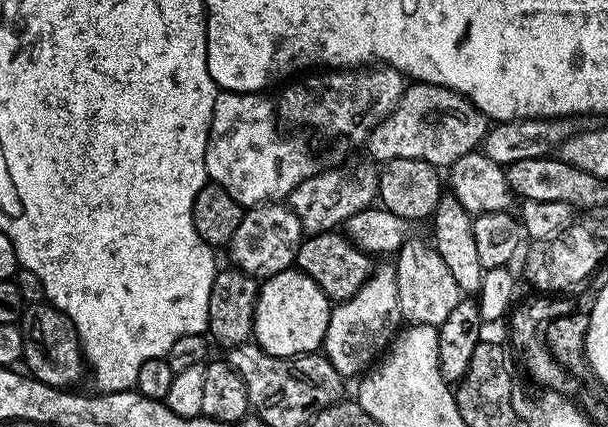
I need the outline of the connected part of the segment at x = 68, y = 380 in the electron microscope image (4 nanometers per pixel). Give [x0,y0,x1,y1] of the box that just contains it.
[19,301,87,389]

